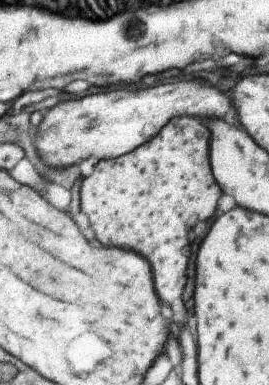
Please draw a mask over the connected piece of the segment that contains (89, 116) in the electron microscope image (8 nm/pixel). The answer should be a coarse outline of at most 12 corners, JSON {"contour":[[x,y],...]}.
{"contour":[[178,79],[64,101],[24,143],[52,169],[115,158],[168,120],[234,119],[229,93]]}

